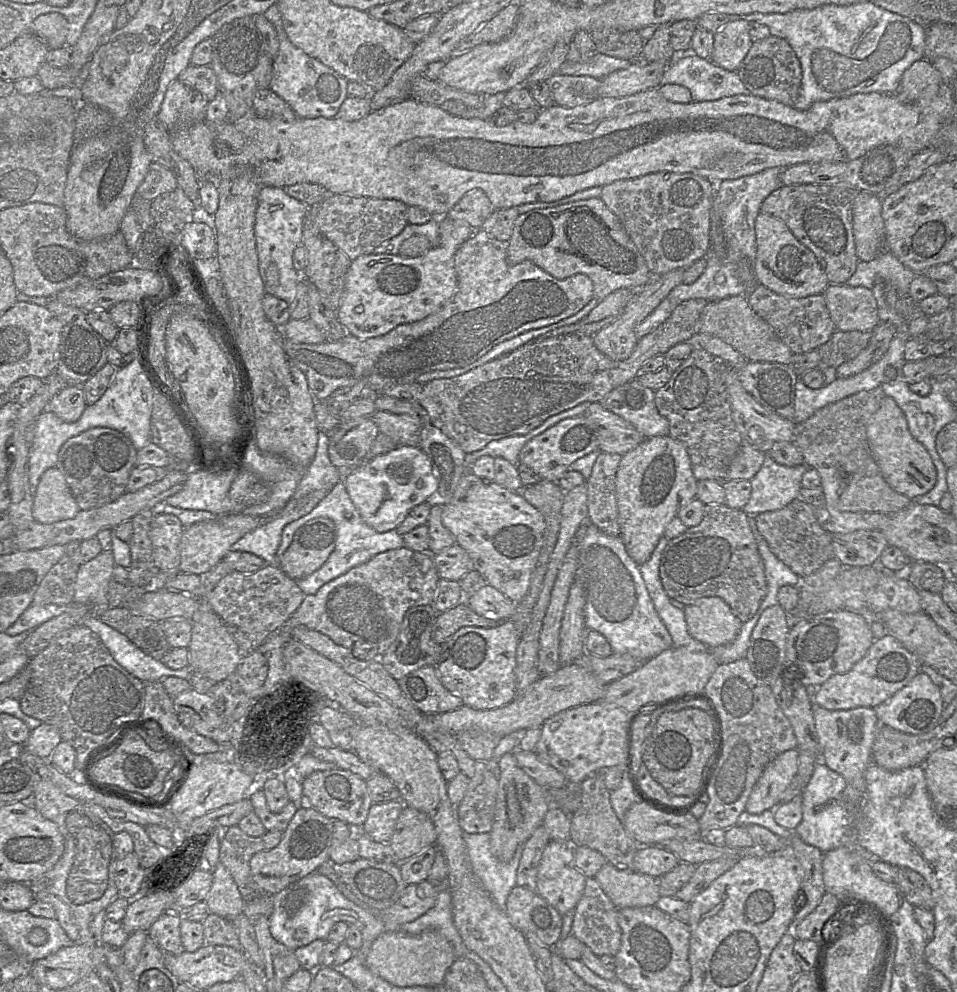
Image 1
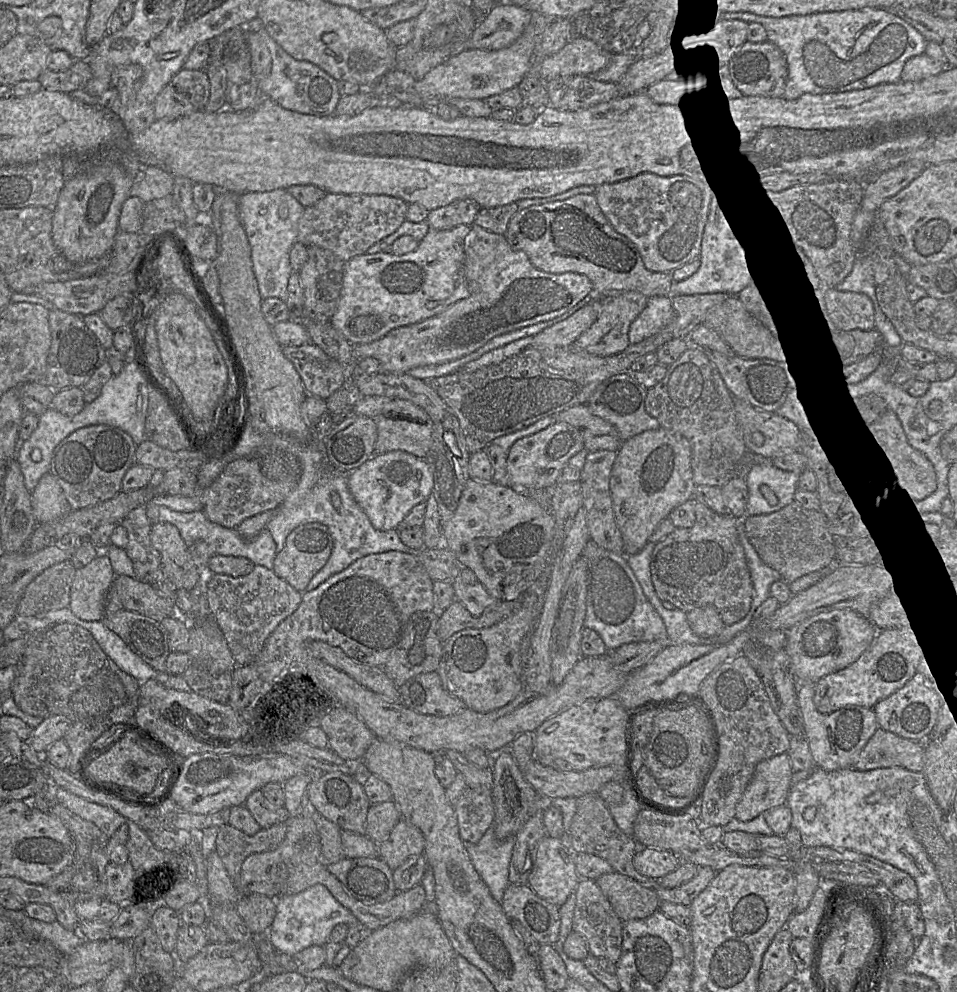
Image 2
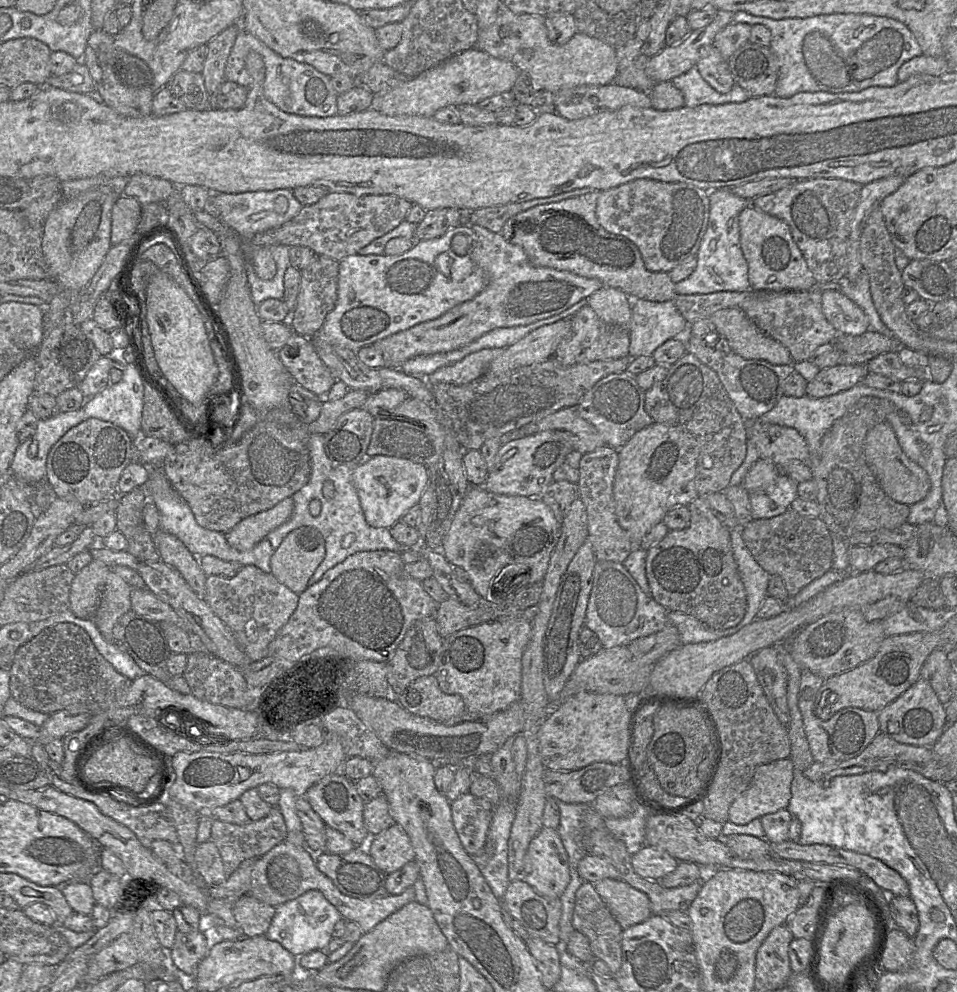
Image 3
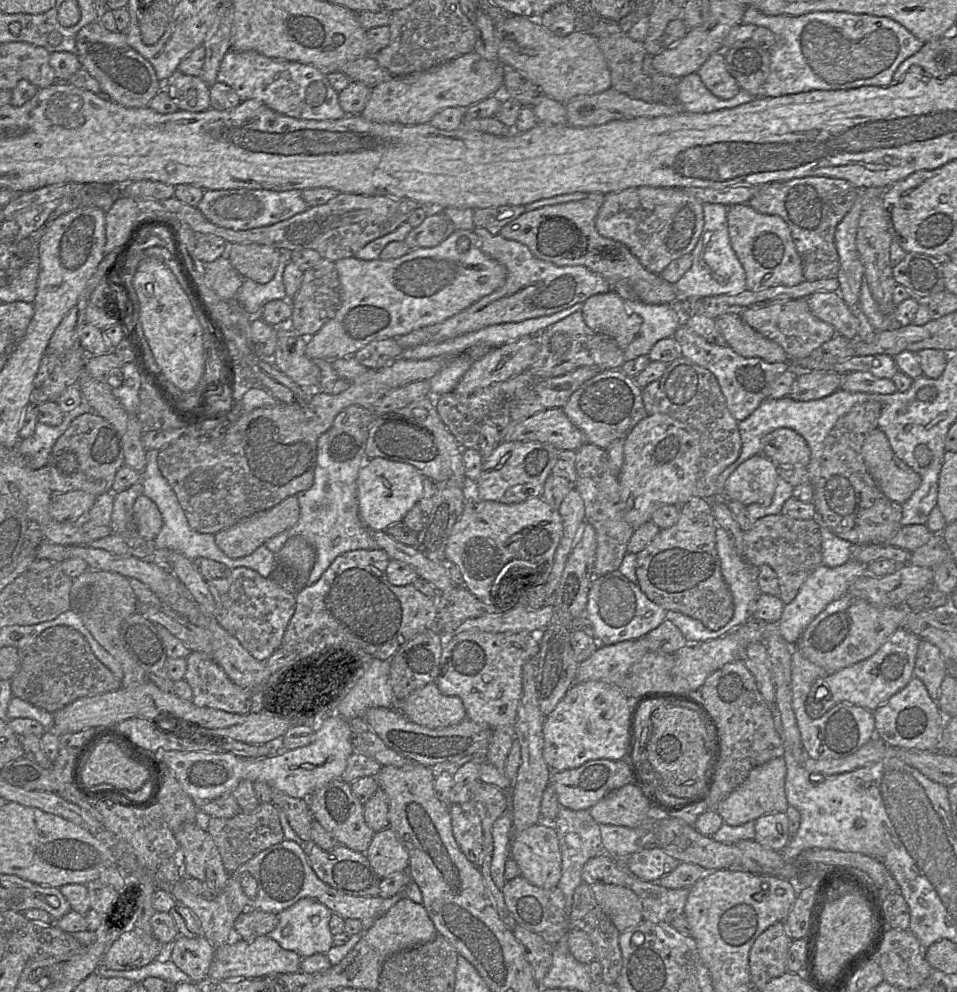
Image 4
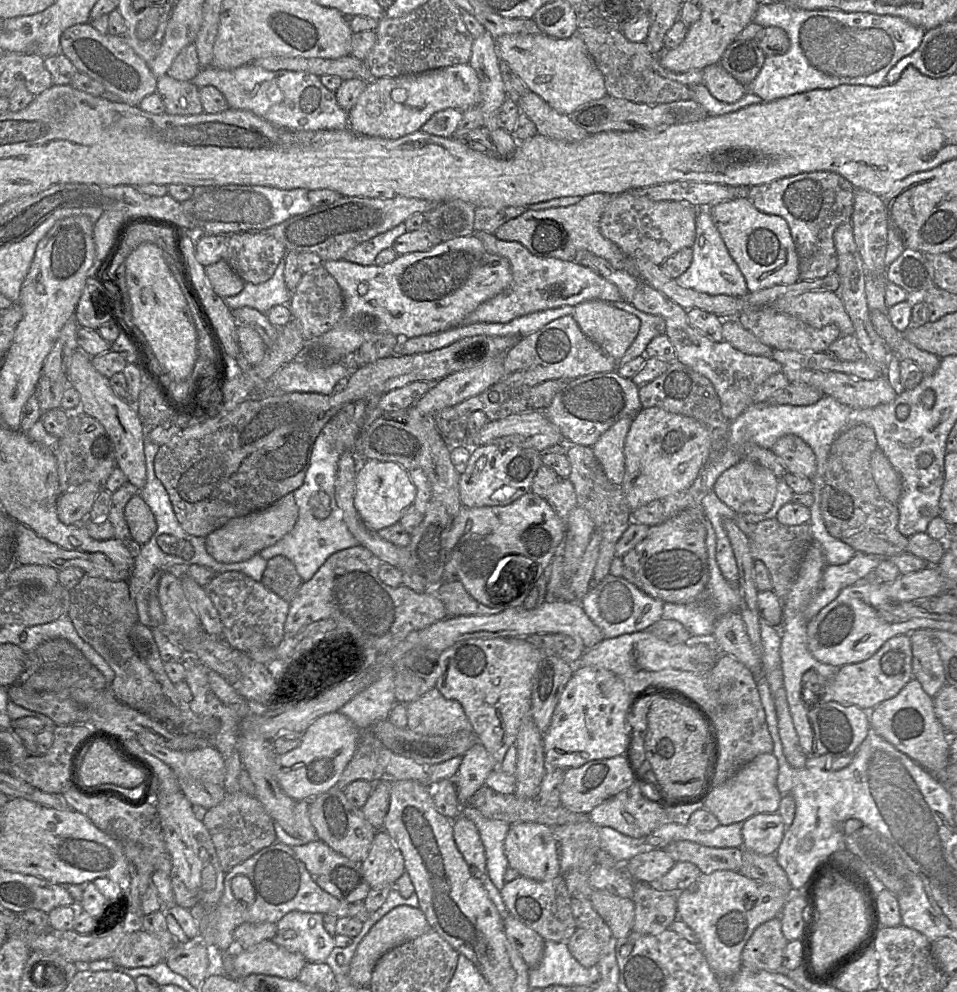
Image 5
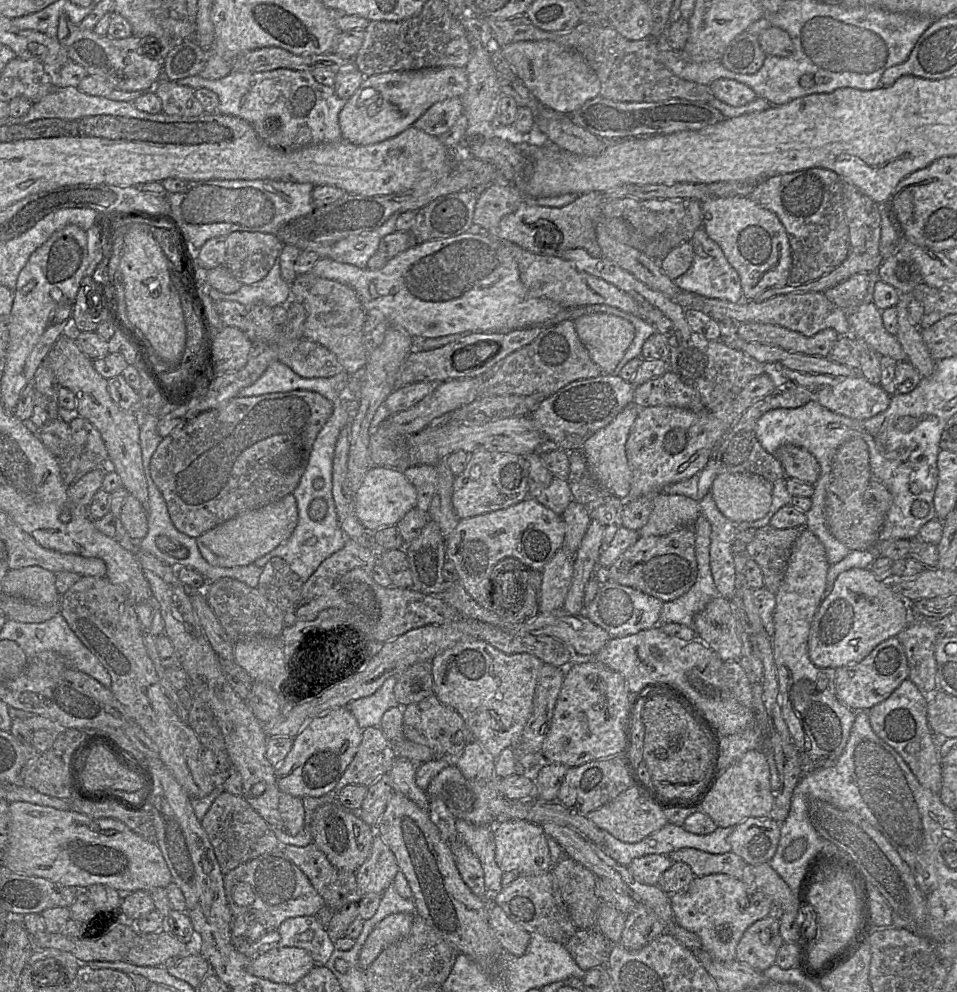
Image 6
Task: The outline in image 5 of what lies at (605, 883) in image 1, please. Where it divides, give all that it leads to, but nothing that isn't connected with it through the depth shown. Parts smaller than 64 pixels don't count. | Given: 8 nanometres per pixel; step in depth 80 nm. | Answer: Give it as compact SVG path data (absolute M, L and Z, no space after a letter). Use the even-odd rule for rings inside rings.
M594 890L590 899L596 912L607 923L617 940L629 935L635 917L635 904L632 899L605 890Z

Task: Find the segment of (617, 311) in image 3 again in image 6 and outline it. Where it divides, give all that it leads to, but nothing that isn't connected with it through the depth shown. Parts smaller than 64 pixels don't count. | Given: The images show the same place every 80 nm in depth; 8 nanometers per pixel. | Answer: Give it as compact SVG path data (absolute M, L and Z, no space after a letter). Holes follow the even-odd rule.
M590 313L576 320L578 338L602 374L612 374L635 336L631 322L606 313Z

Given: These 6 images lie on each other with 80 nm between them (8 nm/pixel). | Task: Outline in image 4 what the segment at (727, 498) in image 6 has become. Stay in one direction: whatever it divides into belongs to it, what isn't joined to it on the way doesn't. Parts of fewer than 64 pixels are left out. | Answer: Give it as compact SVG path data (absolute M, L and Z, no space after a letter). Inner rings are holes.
M756 454L740 464L727 478L723 494L745 506L752 503L770 505L778 479L778 465Z

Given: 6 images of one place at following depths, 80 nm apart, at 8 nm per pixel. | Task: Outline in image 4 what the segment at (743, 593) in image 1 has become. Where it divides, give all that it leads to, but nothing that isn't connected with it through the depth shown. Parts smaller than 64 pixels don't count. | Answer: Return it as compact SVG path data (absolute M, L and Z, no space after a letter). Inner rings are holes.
M693 496L680 506L677 522L669 528L660 529L648 545L636 554L637 585L642 592L664 610L680 612L697 619L710 630L724 627L734 614L733 598L721 574L720 559L716 549L717 527L710 500Z

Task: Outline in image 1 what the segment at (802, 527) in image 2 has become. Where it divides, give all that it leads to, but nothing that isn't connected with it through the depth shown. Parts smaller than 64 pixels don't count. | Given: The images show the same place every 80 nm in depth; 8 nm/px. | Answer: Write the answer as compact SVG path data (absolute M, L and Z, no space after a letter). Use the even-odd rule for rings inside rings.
M799 497L782 509L758 514L755 520L757 529L766 540L770 551L800 578L817 571L834 557L831 533L818 523L815 508Z

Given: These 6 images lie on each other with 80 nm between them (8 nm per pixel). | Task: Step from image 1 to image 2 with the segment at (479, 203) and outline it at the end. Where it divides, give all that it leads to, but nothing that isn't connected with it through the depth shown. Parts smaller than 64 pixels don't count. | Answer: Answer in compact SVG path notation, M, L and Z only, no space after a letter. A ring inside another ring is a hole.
M458 200L429 212L426 222L430 229L449 230L458 225L472 226L481 207L473 200Z

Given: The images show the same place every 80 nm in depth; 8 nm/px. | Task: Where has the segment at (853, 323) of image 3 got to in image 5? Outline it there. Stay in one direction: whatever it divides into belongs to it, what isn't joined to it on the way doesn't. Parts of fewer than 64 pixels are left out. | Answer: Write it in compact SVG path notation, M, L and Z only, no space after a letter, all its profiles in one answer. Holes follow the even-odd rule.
M812 291L786 295L767 306L794 316L813 328L834 325L841 335L854 335L853 323L837 292Z

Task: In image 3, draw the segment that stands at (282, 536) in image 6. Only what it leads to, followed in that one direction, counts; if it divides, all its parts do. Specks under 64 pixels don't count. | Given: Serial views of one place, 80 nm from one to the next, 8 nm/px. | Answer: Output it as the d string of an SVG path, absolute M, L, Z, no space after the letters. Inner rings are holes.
M287 497L272 508L242 519L225 533L227 543L238 551L248 551L292 515L294 501Z

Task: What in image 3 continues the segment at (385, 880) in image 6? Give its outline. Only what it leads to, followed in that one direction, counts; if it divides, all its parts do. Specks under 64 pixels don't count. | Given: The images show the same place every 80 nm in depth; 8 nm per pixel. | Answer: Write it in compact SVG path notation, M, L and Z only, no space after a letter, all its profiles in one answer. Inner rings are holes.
M398 824L371 837L365 846L374 863L387 875L415 859L410 838Z

